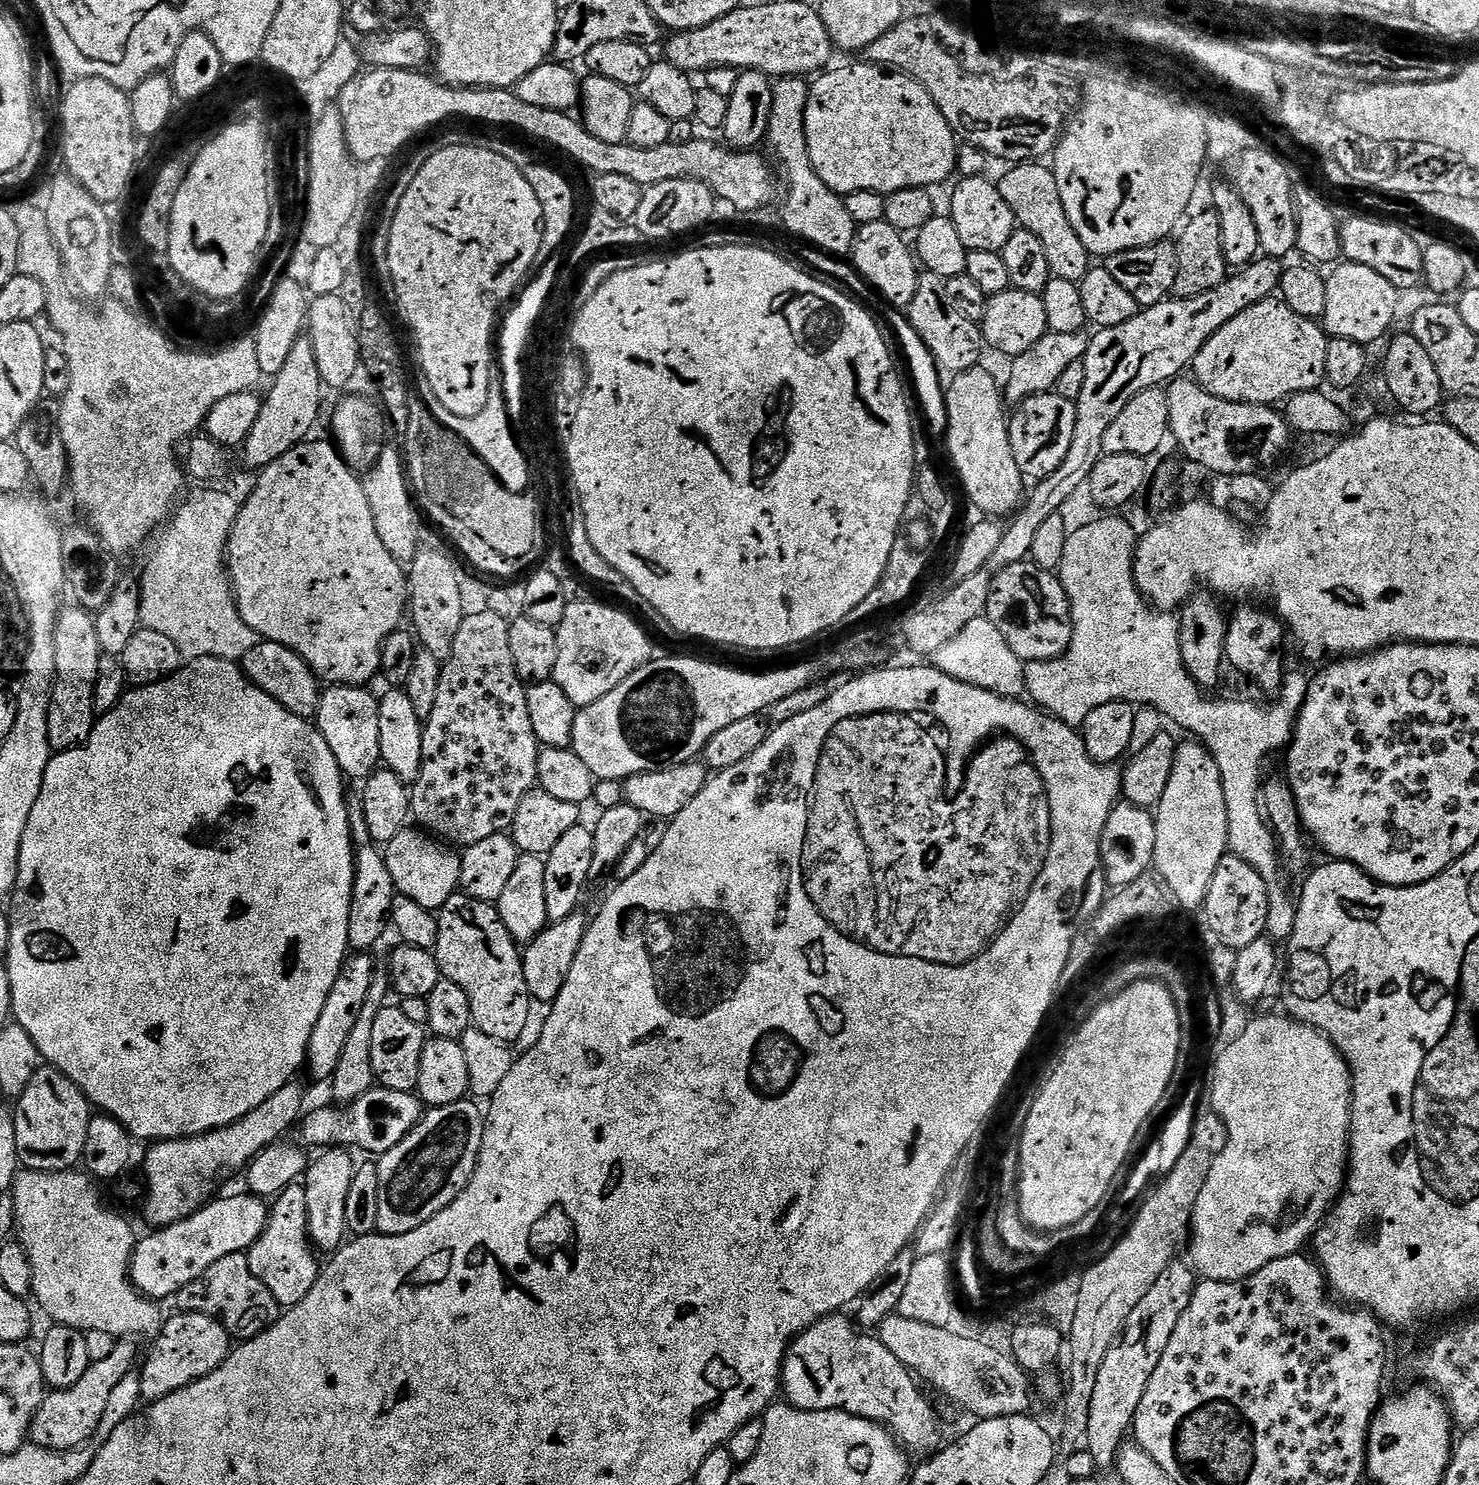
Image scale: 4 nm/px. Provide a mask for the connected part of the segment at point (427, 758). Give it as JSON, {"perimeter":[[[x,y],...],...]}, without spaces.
{"perimeter":[[[493,610],[486,614],[470,614],[464,617],[462,626],[458,626],[456,635],[456,647],[451,656],[443,661],[441,670],[441,680],[438,682],[438,700],[434,705],[434,710],[424,724],[422,734],[422,770],[415,784],[410,788],[410,812],[415,823],[424,832],[447,842],[449,845],[457,846],[461,849],[474,846],[474,842],[483,842],[486,838],[494,838],[494,834],[499,832],[507,833],[514,822],[514,814],[518,814],[518,806],[522,806],[522,798],[537,787],[540,775],[538,774],[538,758],[542,751],[542,745],[536,741],[534,726],[530,726],[530,710],[526,706],[528,697],[526,685],[516,673],[514,666],[514,654],[510,650],[510,620],[509,617],[499,616],[499,611]]]}

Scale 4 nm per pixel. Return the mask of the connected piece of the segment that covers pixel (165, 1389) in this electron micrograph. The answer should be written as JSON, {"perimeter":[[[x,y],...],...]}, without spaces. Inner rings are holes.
{"perimeter":[[[180,1312],[175,1315],[159,1325],[160,1333],[157,1334],[148,1357],[145,1360],[143,1357],[142,1360],[144,1370],[141,1369],[138,1374],[140,1395],[148,1402],[166,1398],[174,1394],[174,1390],[182,1390],[198,1382],[198,1378],[206,1378],[206,1374],[222,1366],[222,1362],[234,1347],[233,1337],[214,1318],[206,1318],[206,1314],[193,1312]]]}

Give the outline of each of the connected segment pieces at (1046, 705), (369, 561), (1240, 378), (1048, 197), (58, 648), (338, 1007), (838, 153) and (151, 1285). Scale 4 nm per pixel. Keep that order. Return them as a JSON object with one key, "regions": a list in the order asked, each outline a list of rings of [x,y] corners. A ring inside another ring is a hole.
{"regions":[[[[1108,514],[1097,517],[1089,526],[1068,535],[1063,558],[1058,569],[1058,577],[1071,604],[1073,638],[1071,644],[1061,657],[1048,661],[1025,663],[1014,654],[1006,639],[998,632],[992,621],[987,624],[966,626],[950,642],[946,642],[934,655],[934,667],[946,673],[950,678],[961,680],[964,684],[973,684],[996,696],[1020,698],[1025,694],[1024,684],[1037,707],[1064,723],[1078,728],[1085,718],[1098,706],[1110,702],[1126,701],[1133,706],[1151,706],[1156,708],[1169,722],[1190,732],[1208,749],[1218,762],[1222,774],[1223,793],[1227,810],[1229,851],[1250,866],[1258,870],[1267,884],[1270,907],[1266,916],[1266,934],[1274,942],[1286,942],[1292,936],[1296,921],[1296,904],[1280,881],[1282,858],[1279,844],[1269,827],[1263,811],[1262,789],[1264,777],[1262,768],[1264,760],[1278,748],[1285,749],[1291,743],[1296,720],[1300,716],[1308,693],[1309,677],[1300,672],[1287,671],[1283,686],[1280,687],[1278,699],[1268,705],[1244,702],[1242,700],[1218,700],[1208,698],[1203,688],[1193,679],[1182,662],[1180,642],[1180,621],[1169,612],[1161,612],[1144,599],[1136,584],[1135,558],[1138,532],[1122,516]]],[[[309,439],[299,444],[294,450],[282,454],[270,466],[259,469],[256,485],[248,496],[248,501],[240,504],[240,513],[236,515],[236,525],[232,533],[228,535],[228,546],[226,549],[226,567],[232,582],[232,589],[236,594],[236,605],[238,606],[246,626],[254,630],[261,638],[270,642],[278,642],[300,655],[313,672],[320,677],[325,685],[348,685],[350,687],[361,687],[371,685],[375,676],[381,675],[380,663],[383,660],[383,650],[388,639],[394,635],[405,623],[406,609],[409,607],[408,577],[406,568],[401,561],[386,550],[382,538],[378,538],[378,529],[374,527],[374,510],[370,510],[370,502],[366,498],[361,477],[353,469],[344,463],[344,457],[340,455],[335,443],[327,439]]],[[[1269,298],[1242,310],[1238,318],[1230,318],[1222,330],[1215,332],[1194,358],[1190,372],[1196,383],[1212,396],[1230,402],[1276,406],[1279,400],[1280,403],[1286,402],[1303,392],[1317,391],[1325,383],[1329,339],[1328,333],[1316,320],[1290,310],[1282,298]]],[[[1044,162],[1017,164],[999,180],[998,187],[1002,198],[1006,198],[1006,206],[1014,210],[1017,225],[1030,230],[1042,242],[1053,276],[1075,284],[1084,280],[1094,267],[1094,260],[1086,246],[1082,246],[1074,226],[1070,226],[1070,218],[1066,218],[1066,206],[1062,206],[1062,194],[1058,194],[1058,182],[1051,167]]],[[[76,604],[63,607],[55,626],[55,670],[48,712],[44,721],[47,730],[47,747],[53,752],[79,748],[88,740],[98,719],[94,706],[94,686],[103,660],[98,644],[95,617]]],[[[368,954],[349,955],[334,982],[334,990],[330,990],[330,998],[326,998],[326,1006],[322,1006],[318,1026],[314,1026],[314,1034],[310,1034],[308,1043],[306,1068],[307,1071],[312,1071],[313,1081],[331,1081],[332,1075],[338,1070],[342,1052],[346,1050],[346,1042],[349,1041],[354,1026],[362,1018],[362,1006],[366,1006],[366,994],[370,994],[370,986],[378,971],[377,965],[372,965],[372,958]]],[[[859,63],[822,72],[808,89],[804,115],[806,146],[818,178],[845,198],[860,191],[887,194],[907,188],[931,189],[932,184],[940,184],[948,175],[953,175],[957,171],[958,137],[950,122],[942,118],[942,110],[938,110],[934,98],[905,72],[882,64]]],[[[251,1194],[244,1196],[224,1196],[213,1198],[204,1207],[199,1208],[185,1220],[171,1224],[166,1228],[149,1231],[149,1236],[137,1239],[136,1248],[132,1251],[132,1265],[128,1268],[128,1275],[132,1278],[132,1284],[142,1296],[147,1296],[153,1302],[161,1302],[167,1298],[175,1298],[178,1293],[190,1282],[202,1278],[218,1258],[226,1258],[226,1254],[247,1253],[258,1238],[264,1233],[264,1227],[268,1225],[269,1205],[261,1197]]]]}

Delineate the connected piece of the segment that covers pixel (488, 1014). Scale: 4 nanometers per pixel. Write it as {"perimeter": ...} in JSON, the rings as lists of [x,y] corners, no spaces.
{"perimeter":[[[455,894],[439,908],[438,919],[438,942],[434,951],[441,977],[450,982],[458,982],[466,998],[470,998],[472,1023],[476,1030],[488,1034],[503,1045],[514,1045],[515,1040],[523,1038],[524,1031],[528,1028],[534,1001],[526,986],[521,949],[510,930],[506,930],[495,903],[487,904],[463,894]]]}

